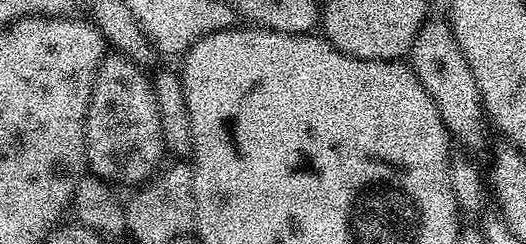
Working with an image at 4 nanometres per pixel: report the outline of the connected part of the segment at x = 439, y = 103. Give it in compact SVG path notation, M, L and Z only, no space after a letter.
M426 18L409 47L407 63L419 77L423 89L427 89L431 101L435 101L439 117L445 123L450 136L473 151L479 150L485 143L485 127L487 128L487 116L485 108L481 106L479 85L475 85L475 77L471 77L471 65L467 65L467 57L463 57L463 49L459 49L453 30L444 18Z

